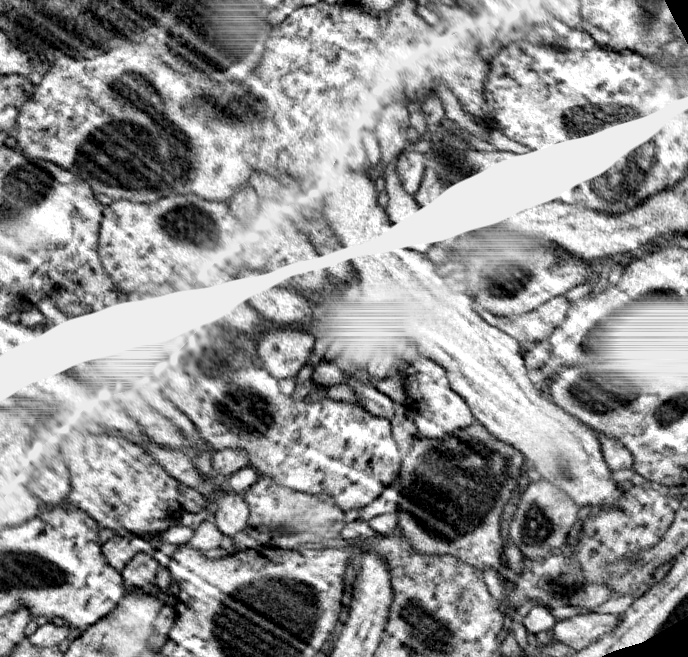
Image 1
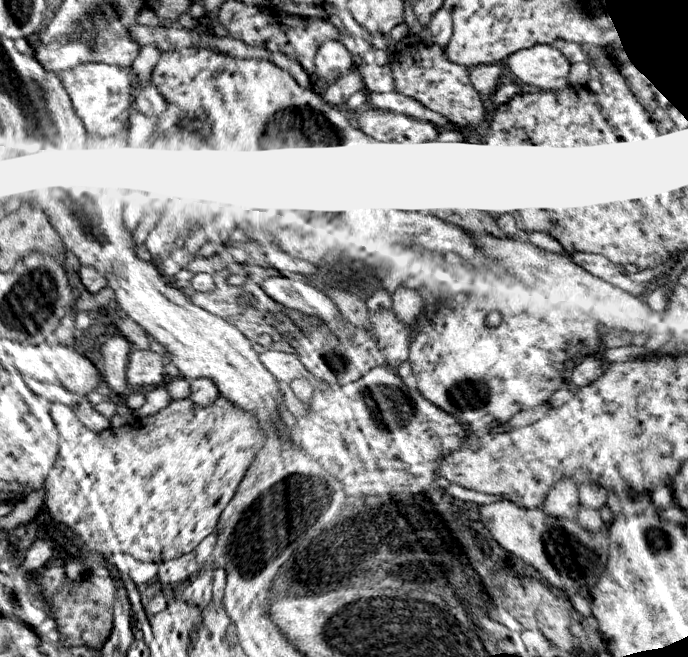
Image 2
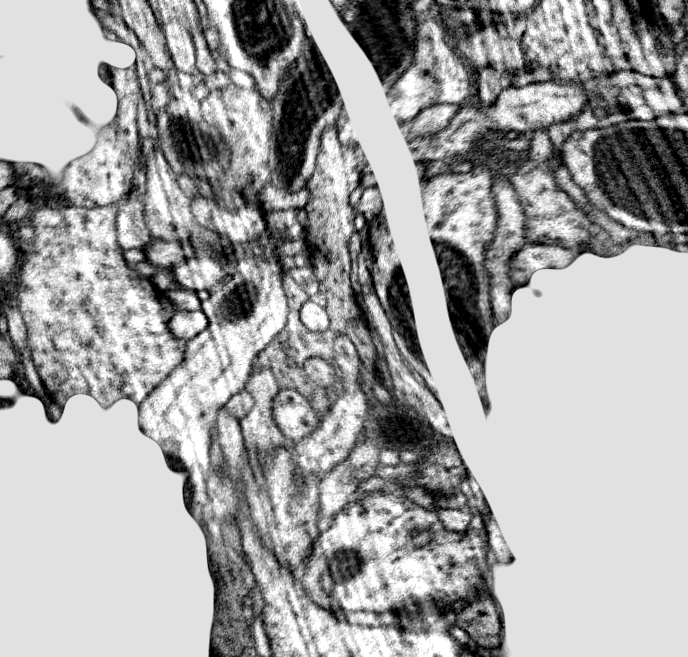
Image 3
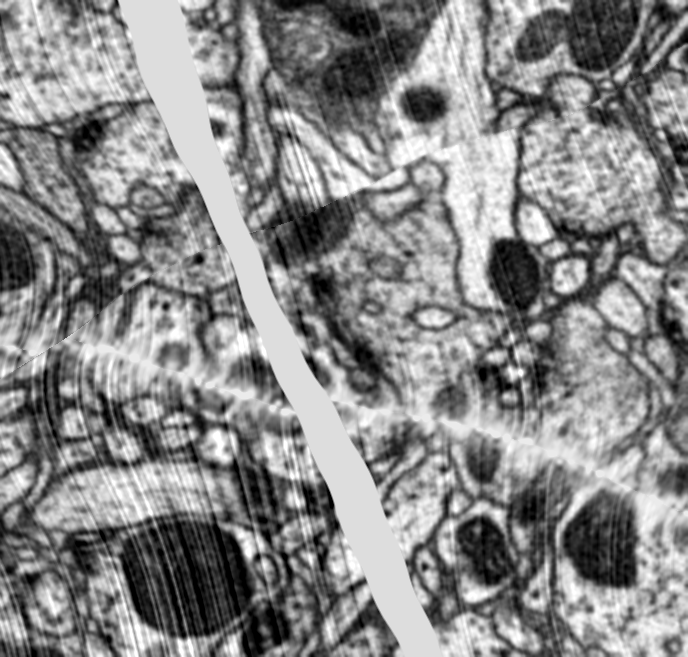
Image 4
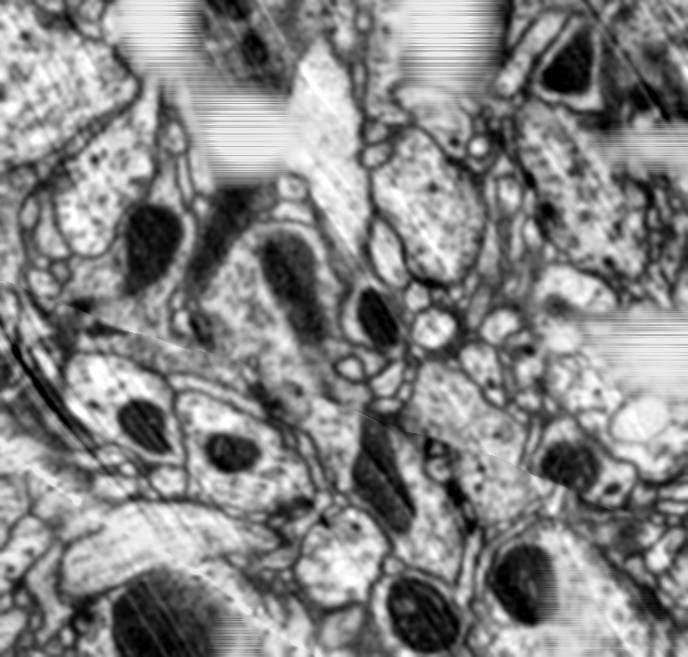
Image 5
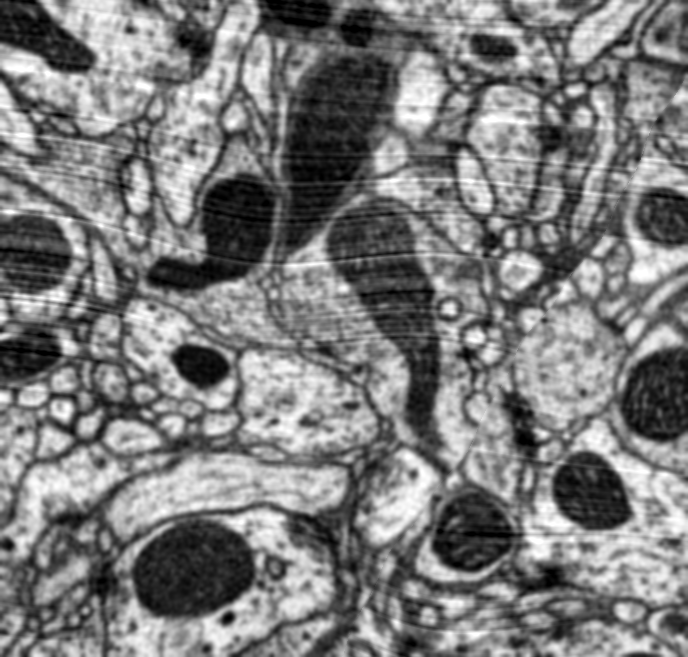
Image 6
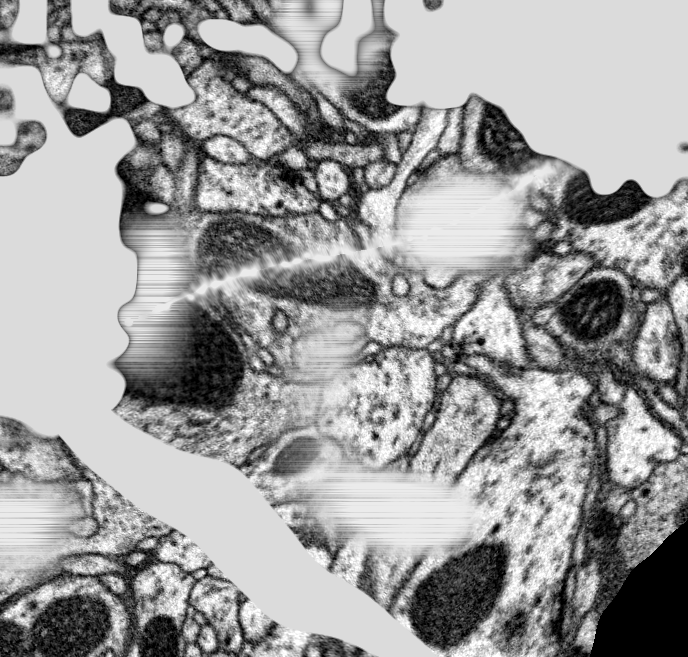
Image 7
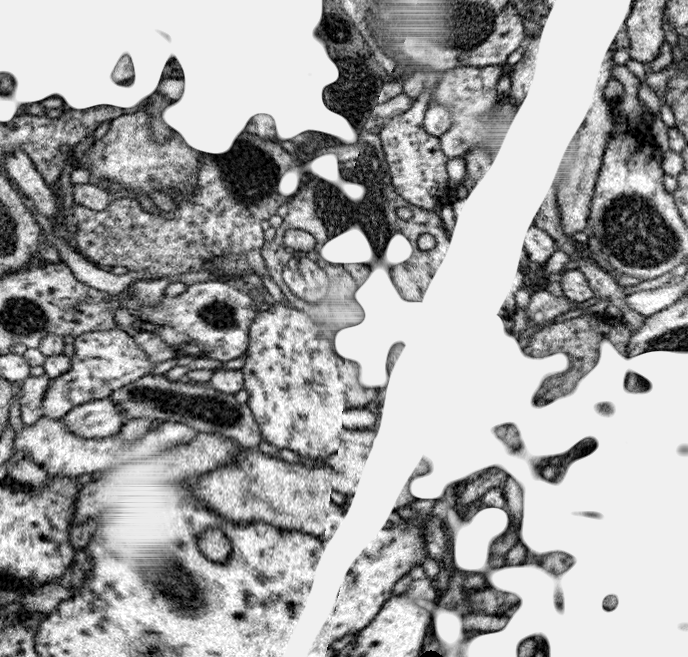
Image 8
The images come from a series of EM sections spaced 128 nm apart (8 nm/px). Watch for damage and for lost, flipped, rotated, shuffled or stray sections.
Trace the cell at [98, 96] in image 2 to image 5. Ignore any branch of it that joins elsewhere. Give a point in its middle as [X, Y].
[418, 620]

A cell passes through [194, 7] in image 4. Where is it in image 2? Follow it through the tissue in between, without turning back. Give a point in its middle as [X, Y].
[561, 502]

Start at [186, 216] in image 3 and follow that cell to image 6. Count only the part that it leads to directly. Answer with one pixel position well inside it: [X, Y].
[589, 275]

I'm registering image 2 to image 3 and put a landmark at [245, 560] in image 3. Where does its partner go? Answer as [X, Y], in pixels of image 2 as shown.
[398, 470]

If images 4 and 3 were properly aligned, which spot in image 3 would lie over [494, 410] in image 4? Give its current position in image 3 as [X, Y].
[303, 203]

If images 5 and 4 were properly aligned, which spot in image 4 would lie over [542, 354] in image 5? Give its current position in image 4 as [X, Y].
[677, 289]

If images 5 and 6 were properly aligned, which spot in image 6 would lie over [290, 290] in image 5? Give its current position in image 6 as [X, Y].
[372, 267]

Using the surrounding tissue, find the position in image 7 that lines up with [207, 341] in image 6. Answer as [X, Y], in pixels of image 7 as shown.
[283, 447]

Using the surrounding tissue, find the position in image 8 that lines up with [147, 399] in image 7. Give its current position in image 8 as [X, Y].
[199, 176]

